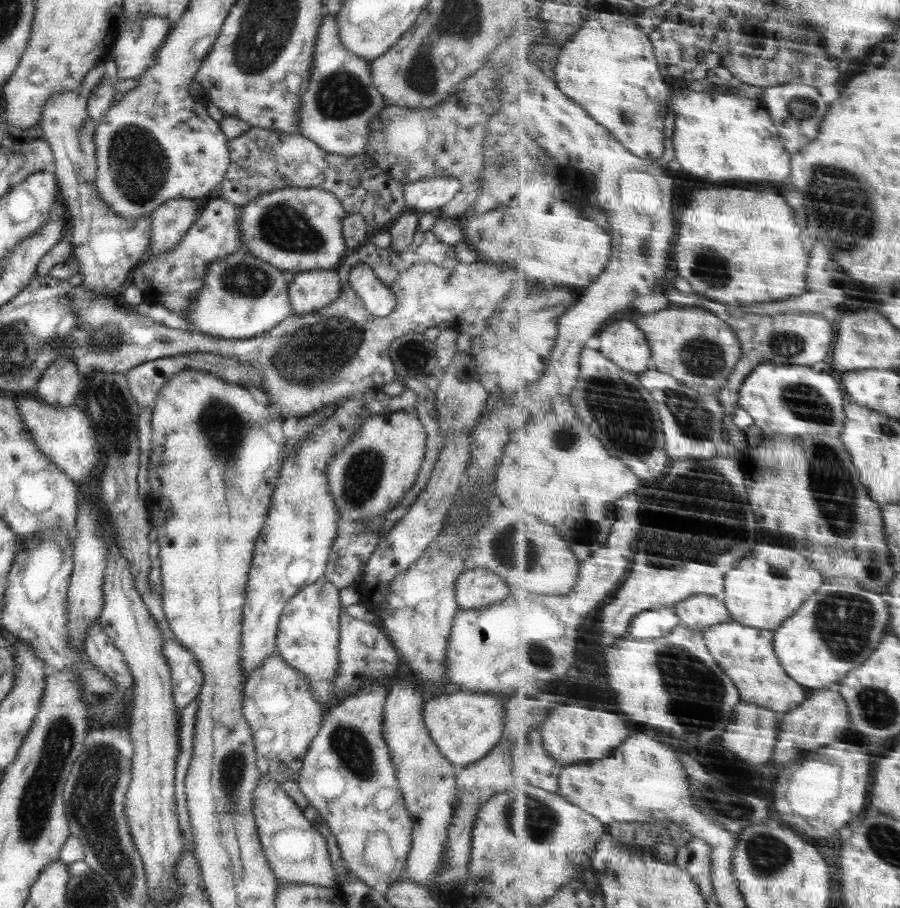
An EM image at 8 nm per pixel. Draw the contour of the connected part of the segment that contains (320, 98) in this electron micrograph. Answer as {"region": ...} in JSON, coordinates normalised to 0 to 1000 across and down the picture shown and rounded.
{"region":[[[364,14],[360,18],[349,52],[347,84],[338,104],[332,105],[332,148],[369,170],[404,171],[411,154],[409,134],[429,117],[413,90],[410,68],[380,50],[372,20]]]}

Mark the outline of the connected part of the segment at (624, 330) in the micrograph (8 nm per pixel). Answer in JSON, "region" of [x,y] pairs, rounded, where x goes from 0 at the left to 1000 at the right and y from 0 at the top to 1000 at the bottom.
{"region":[[[684,352],[667,367],[667,385],[699,409],[718,410],[726,396],[726,380],[716,362],[704,352]]]}

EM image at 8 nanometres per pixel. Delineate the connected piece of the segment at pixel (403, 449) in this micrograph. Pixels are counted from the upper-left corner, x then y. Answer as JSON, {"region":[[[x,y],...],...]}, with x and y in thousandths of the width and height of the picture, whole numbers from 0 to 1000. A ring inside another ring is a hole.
{"region":[[[440,452],[410,458],[390,480],[389,487],[372,502],[362,519],[364,542],[380,565],[390,566],[396,575],[428,568],[442,557],[449,545],[460,535],[469,507],[472,506],[474,478],[466,460],[454,452]]]}

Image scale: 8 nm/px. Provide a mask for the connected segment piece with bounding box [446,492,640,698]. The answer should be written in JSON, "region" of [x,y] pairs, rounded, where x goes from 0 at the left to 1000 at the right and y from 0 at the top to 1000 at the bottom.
{"region":[[[702,542],[699,546],[687,553],[691,564],[691,584],[682,584],[678,589],[673,601],[668,604],[650,617],[644,619],[644,639],[641,646],[631,655],[602,655],[590,653],[586,655],[570,655],[558,663],[543,665],[533,671],[510,671],[503,684],[502,694],[498,704],[497,744],[502,753],[510,753],[513,760],[522,763],[540,763],[557,769],[566,767],[593,767],[597,764],[596,758],[591,758],[593,740],[598,751],[611,751],[618,747],[629,747],[638,739],[636,733],[642,727],[642,707],[644,707],[644,689],[651,685],[651,681],[664,669],[670,669],[682,656],[680,648],[689,648],[696,632],[700,630],[698,626],[702,623],[707,608],[702,599],[709,599],[707,584],[710,581],[709,566],[711,566],[711,551],[709,544]]]}

